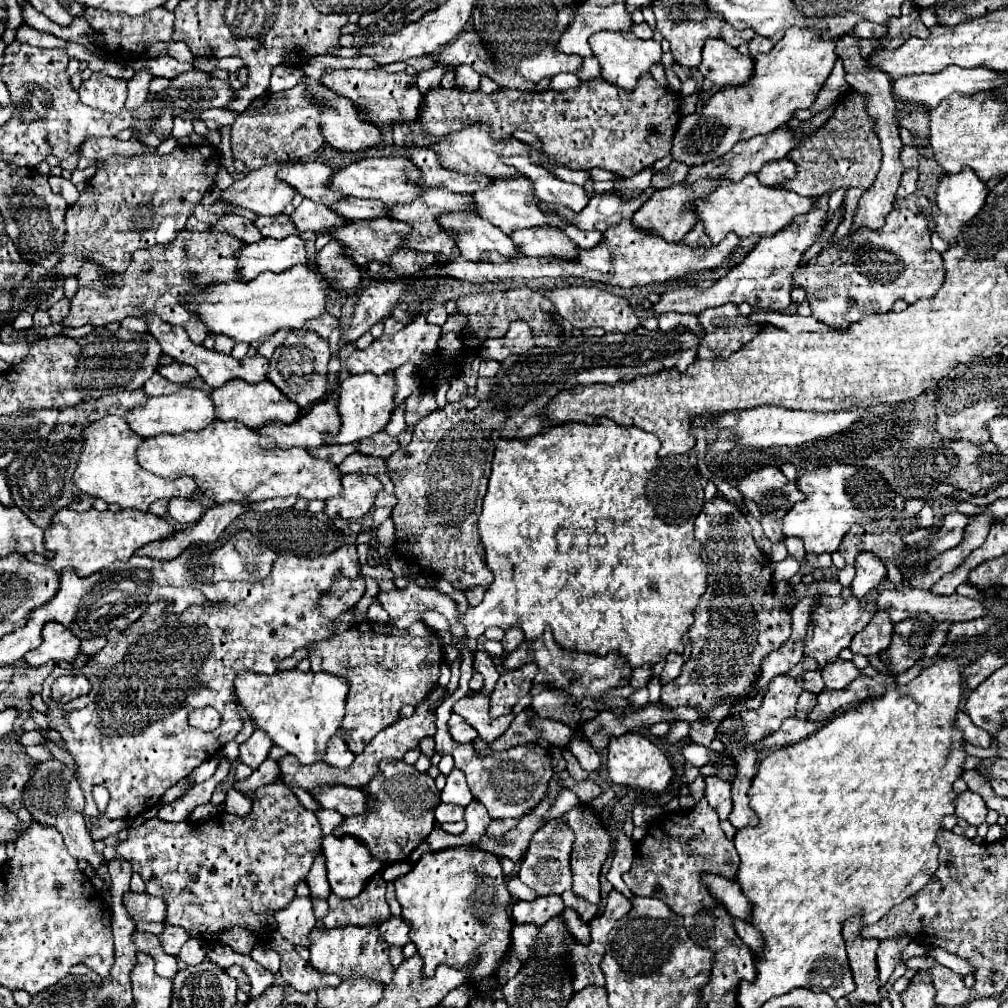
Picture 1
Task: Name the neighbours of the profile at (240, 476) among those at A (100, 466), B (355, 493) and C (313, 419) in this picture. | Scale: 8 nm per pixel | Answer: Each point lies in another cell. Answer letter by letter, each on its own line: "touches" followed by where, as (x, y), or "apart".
A: touches (158, 474)
B: touches (342, 488)
C: touches (276, 445)

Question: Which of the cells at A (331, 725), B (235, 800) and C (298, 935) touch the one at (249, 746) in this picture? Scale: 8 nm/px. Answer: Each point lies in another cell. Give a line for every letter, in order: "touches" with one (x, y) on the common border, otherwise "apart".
A: touches (265, 734)
B: apart
C: apart

